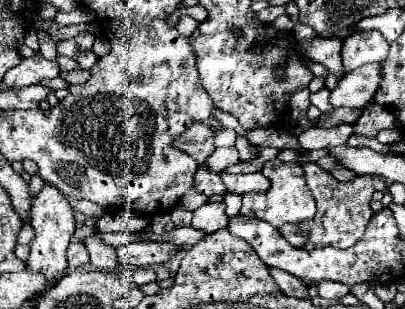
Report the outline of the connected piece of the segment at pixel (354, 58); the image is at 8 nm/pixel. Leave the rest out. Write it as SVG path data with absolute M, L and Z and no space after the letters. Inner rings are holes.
M357 31L343 41L345 71L353 71L365 63L381 63L389 53L389 43L379 31Z

